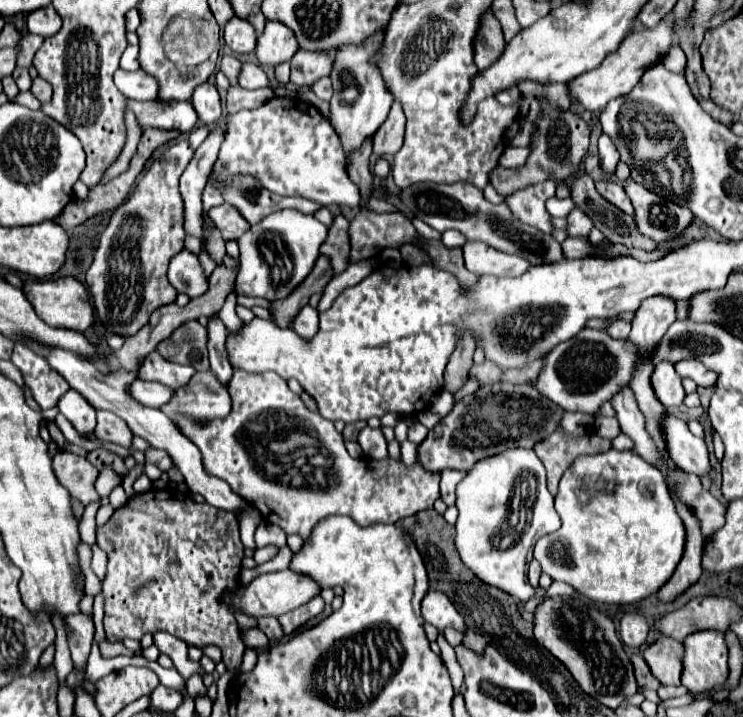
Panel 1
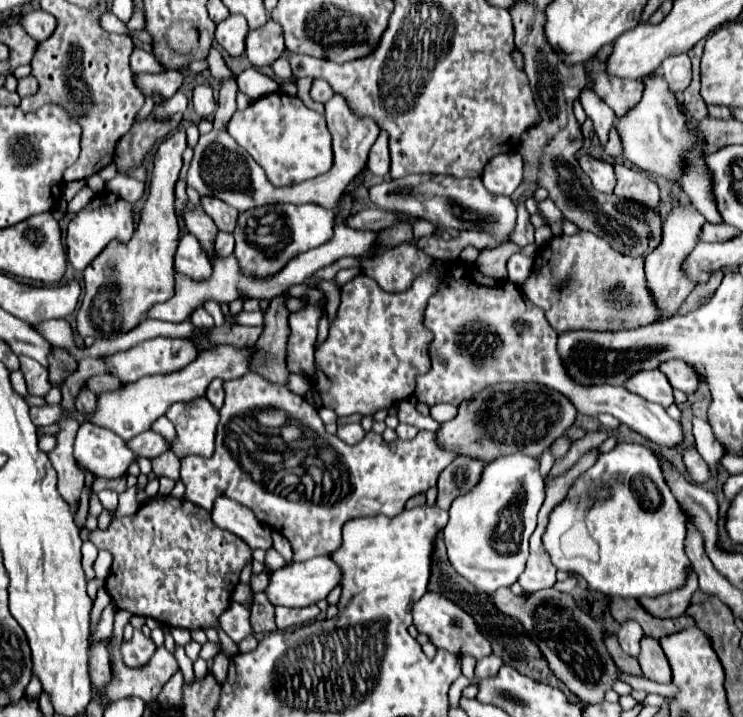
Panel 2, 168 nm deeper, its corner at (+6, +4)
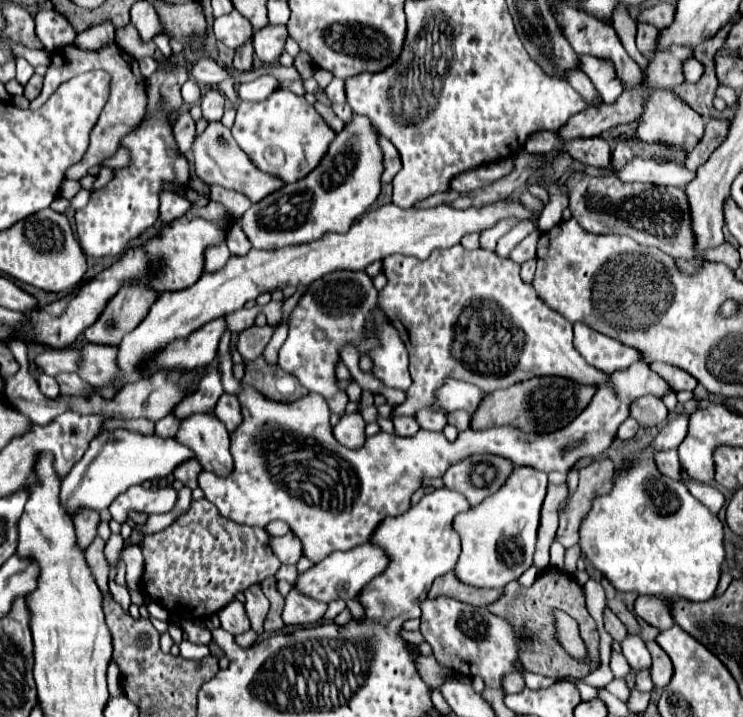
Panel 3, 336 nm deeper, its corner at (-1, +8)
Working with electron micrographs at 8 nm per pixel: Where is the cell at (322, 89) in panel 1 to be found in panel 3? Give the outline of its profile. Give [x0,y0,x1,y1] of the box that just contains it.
[325,78,347,104]

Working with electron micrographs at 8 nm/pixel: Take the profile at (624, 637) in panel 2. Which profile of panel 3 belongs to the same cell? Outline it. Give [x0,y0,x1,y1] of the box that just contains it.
[623,636,651,672]

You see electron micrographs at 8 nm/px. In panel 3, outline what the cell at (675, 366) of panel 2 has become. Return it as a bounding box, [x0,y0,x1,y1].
[649,362,697,392]

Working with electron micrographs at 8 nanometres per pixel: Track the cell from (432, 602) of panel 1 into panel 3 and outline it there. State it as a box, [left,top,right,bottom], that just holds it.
[421,598,531,690]

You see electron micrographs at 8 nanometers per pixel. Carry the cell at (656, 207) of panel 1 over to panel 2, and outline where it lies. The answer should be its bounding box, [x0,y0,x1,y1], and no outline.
[616,164,660,212]

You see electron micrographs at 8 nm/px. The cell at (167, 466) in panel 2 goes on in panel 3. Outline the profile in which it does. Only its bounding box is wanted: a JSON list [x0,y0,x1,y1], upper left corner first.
[173,460,203,490]

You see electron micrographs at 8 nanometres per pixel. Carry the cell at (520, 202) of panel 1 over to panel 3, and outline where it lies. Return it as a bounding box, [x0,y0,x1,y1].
[509,232,539,264]

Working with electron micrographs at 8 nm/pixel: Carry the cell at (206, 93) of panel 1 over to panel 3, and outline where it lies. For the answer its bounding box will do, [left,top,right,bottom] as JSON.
[201,90,225,122]

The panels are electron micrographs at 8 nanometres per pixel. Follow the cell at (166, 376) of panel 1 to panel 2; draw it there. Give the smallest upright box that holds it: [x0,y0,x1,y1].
[106,338,198,382]

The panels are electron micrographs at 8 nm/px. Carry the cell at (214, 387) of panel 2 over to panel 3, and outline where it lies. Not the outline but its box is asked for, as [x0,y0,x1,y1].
[215,394,243,432]

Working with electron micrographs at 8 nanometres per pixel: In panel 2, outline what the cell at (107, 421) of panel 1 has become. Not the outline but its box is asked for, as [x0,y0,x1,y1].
[76,390,96,412]

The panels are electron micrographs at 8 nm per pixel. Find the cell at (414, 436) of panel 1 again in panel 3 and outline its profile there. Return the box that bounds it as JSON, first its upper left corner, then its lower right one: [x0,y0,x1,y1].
[393,416,419,436]

